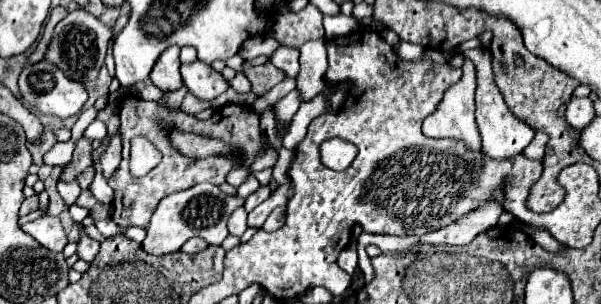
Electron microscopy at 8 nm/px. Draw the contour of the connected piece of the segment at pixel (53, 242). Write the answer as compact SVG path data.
M42 216L34 222L26 222L22 226L22 230L26 234L30 234L36 242L40 242L44 248L52 250L52 252L62 252L64 246L68 244L66 232L62 230L60 220L52 218L52 216Z

